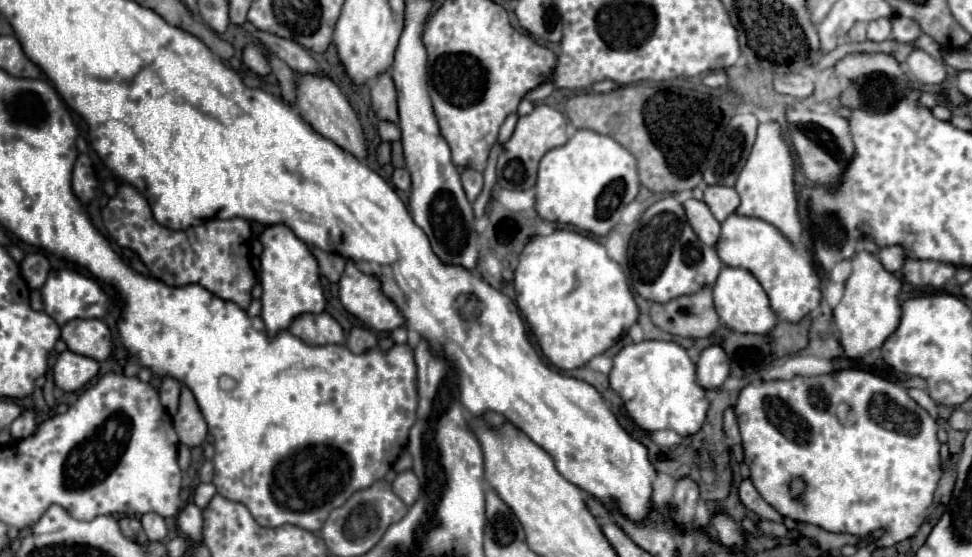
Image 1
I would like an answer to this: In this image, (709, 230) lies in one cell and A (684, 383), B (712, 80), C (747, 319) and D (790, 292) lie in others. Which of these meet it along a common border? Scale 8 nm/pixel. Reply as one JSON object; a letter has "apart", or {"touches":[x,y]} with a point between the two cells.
{"A":"apart","B":"apart","C":"apart","D":{"touches":[718,235]}}

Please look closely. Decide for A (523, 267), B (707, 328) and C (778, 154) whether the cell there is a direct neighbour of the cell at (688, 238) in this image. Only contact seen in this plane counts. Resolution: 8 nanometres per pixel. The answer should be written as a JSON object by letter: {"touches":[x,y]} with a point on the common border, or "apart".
{"A":{"touches":[632,289]},"B":{"touches":[681,295]},"C":"apart"}

